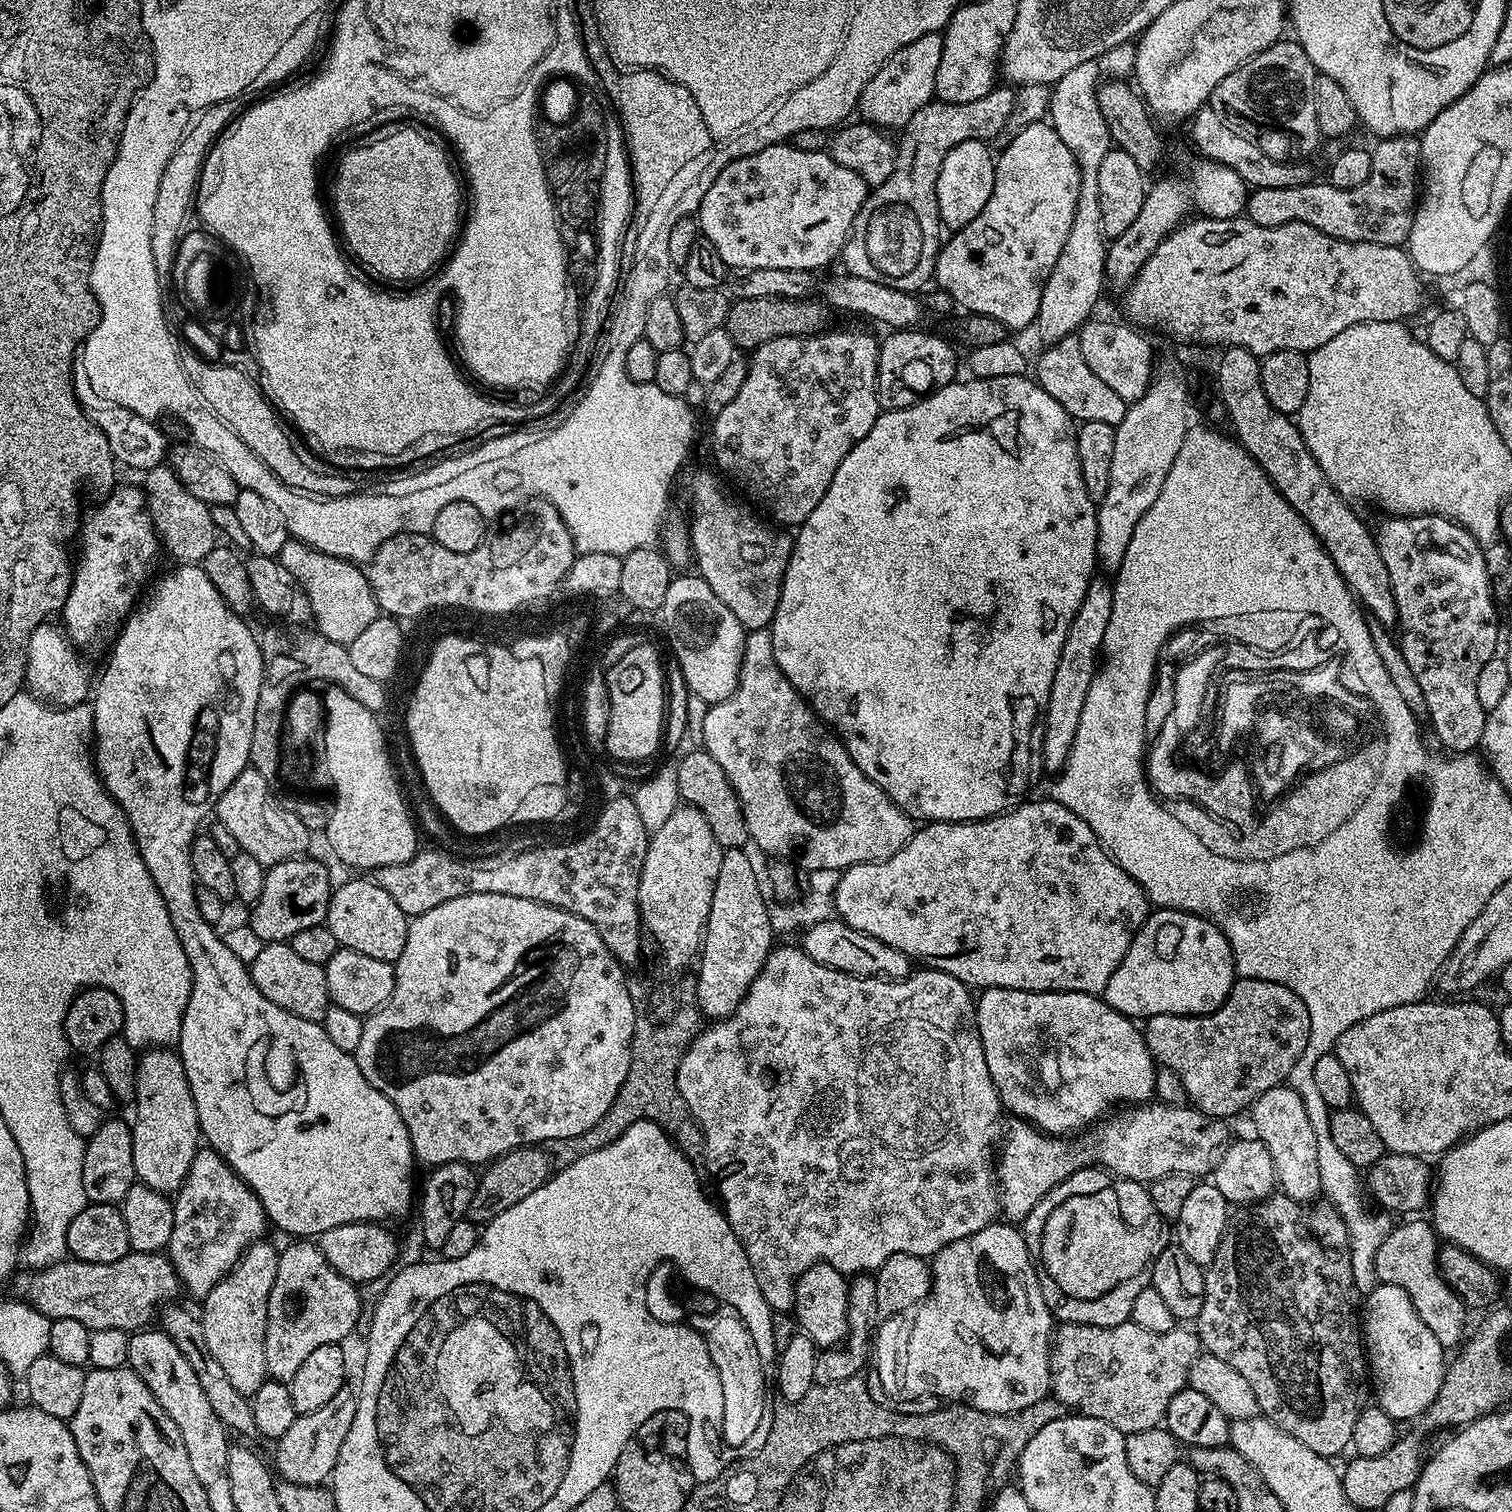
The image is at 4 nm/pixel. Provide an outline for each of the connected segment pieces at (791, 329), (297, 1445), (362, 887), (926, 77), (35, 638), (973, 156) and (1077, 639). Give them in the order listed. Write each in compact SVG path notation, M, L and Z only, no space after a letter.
M748 297L735 299L730 306L724 327L736 344L737 349L753 351L756 346L782 336L813 336L823 331L828 318L827 307L820 301L807 298L792 300L770 297Z
M344 1387L342 1390L338 1390L338 1394L334 1394L334 1398L330 1398L330 1402L326 1402L326 1406L321 1406L319 1410L314 1410L310 1414L299 1414L297 1415L294 1426L290 1426L290 1430L286 1430L286 1434L282 1434L282 1438L275 1441L274 1448L276 1448L276 1464L274 1460L274 1468L278 1473L280 1480L288 1480L292 1484L301 1484L302 1486L320 1486L325 1483L331 1477L334 1466L338 1462L338 1454L342 1451L342 1442L346 1442L346 1433L350 1430L350 1425L354 1423L354 1410L356 1409L356 1398L357 1393L351 1392L351 1387Z
M375 879L348 880L337 887L328 903L327 925L330 934L338 938L340 947L358 950L358 954L366 954L369 958L382 958L382 962L395 965L402 954L402 946L406 946L406 934L410 917L398 910L398 902L378 886Z
M938 32L922 34L922 38L910 42L910 46L902 46L902 50L891 56L882 70L878 70L878 74L866 82L866 90L862 90L860 95L859 115L864 115L861 117L867 123L875 124L878 128L903 130L910 118L914 118L922 106L932 103L936 95L936 79L938 66L942 62L943 46L944 37Z
M52 622L39 624L30 634L28 643L28 661L24 667L27 691L58 708L85 703L94 684L94 672L92 676L91 666L79 655L83 656L68 639L63 627L56 625L55 628Z
M967 140L958 142L950 154L942 162L942 170L938 170L938 210L940 223L945 229L959 230L965 228L990 202L990 194L994 194L994 174L996 173L996 156L988 149L983 140Z
M1093 575L1090 586L1086 586L1086 598L1066 630L1066 642L1062 642L1062 654L1054 670L1054 682L1050 682L1050 698L1044 715L1044 745L1042 746L1043 771L1059 773L1068 760L1074 736L1078 734L1078 718L1082 718L1082 706L1086 706L1086 694L1098 671L1098 661L1102 656L1106 626L1110 626L1110 614L1114 606L1112 597L1113 581L1103 575Z

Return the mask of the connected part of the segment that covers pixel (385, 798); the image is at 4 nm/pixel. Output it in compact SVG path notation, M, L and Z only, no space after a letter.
M326 690L322 699L328 708L327 724L332 724L332 728L324 731L328 740L324 761L331 787L336 787L336 805L331 805L326 829L333 854L352 868L369 870L410 862L418 851L418 828L398 783L377 713L366 710L366 706L362 706L358 698L350 698L346 690Z

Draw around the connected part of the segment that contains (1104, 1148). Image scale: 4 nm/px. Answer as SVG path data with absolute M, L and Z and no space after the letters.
M1145 1102L1131 1110L1120 1111L1112 1114L1117 1116L1101 1119L1092 1130L1096 1132L1089 1131L1068 1139L1041 1132L1026 1120L1013 1119L1005 1132L1003 1129L1004 1145L998 1148L1003 1219L1024 1221L1047 1192L1057 1188L1080 1168L1099 1166L1121 1180L1141 1182L1151 1182L1170 1174L1207 1177L1230 1140L1223 1119L1202 1114L1191 1106Z

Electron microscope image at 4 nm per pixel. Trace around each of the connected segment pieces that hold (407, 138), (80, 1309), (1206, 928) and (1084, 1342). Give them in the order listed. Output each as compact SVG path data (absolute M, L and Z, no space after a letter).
M400 128L382 140L362 145L360 152L348 152L341 158L336 177L332 180L331 211L346 248L348 243L347 251L352 251L377 276L377 281L393 280L396 284L404 284L407 280L420 282L437 271L457 239L462 224L460 192L462 196L461 181L460 184L456 181L456 172L447 154L418 129Z
M128 1251L122 1258L118 1258L118 1262L110 1262L109 1264L95 1264L94 1262L82 1262L81 1260L73 1260L71 1258L65 1258L52 1264L48 1268L42 1268L39 1270L20 1270L15 1273L14 1285L16 1284L15 1295L19 1299L29 1303L33 1308L36 1308L42 1314L46 1314L48 1319L53 1321L58 1318L74 1318L74 1322L82 1322L82 1326L86 1326L89 1332L97 1332L98 1330L122 1330L126 1333L133 1333L137 1330L144 1330L149 1327L148 1324L157 1319L158 1313L172 1300L176 1295L181 1295L182 1285L178 1274L174 1270L174 1266L168 1261L167 1255L159 1252L133 1252Z
M1156 908L1149 911L1144 924L1134 934L1118 970L1114 970L1110 982L1104 988L1102 998L1114 1010L1133 1018L1147 1018L1158 1014L1205 1016L1218 1010L1226 1002L1237 979L1232 948L1219 923L1206 916L1195 916L1193 912Z
M1131 1322L1109 1328L1061 1323L1052 1341L1051 1395L1081 1416L1106 1414L1108 1424L1125 1434L1157 1427L1167 1417L1170 1398L1189 1383L1192 1363L1202 1352L1195 1331L1184 1328L1154 1334Z

